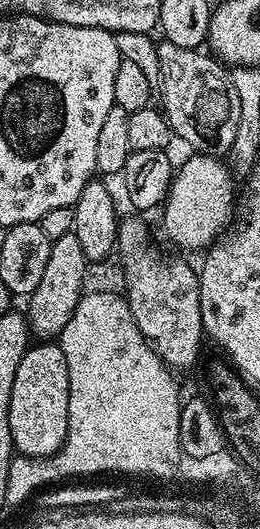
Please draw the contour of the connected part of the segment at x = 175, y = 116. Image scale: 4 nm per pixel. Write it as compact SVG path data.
M165 40L157 45L158 82L162 86L160 106L171 131L177 137L179 134L191 146L191 151L207 156L229 155L236 140L236 128L244 120L242 98L230 79L231 71L217 57L202 54L201 49L176 48L176 44Z

